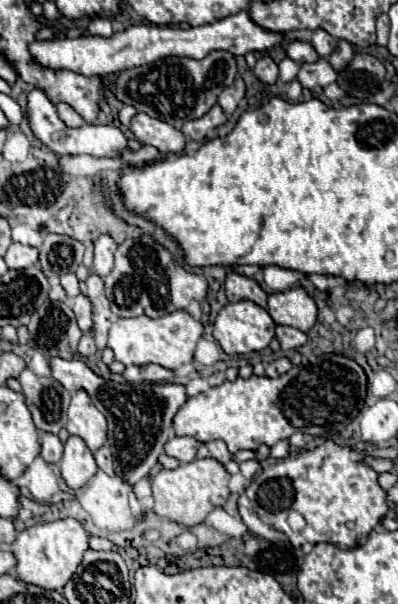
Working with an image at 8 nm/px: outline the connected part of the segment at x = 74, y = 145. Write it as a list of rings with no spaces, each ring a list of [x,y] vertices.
[[[34,88],[28,92],[28,122],[30,128],[34,132],[34,136],[48,146],[52,152],[64,156],[64,154],[90,154],[96,158],[122,158],[122,154],[128,150],[128,140],[124,138],[124,134],[114,128],[114,126],[104,126],[104,124],[86,124],[80,128],[68,128],[58,112],[56,106],[50,102],[50,98],[40,90]]]

